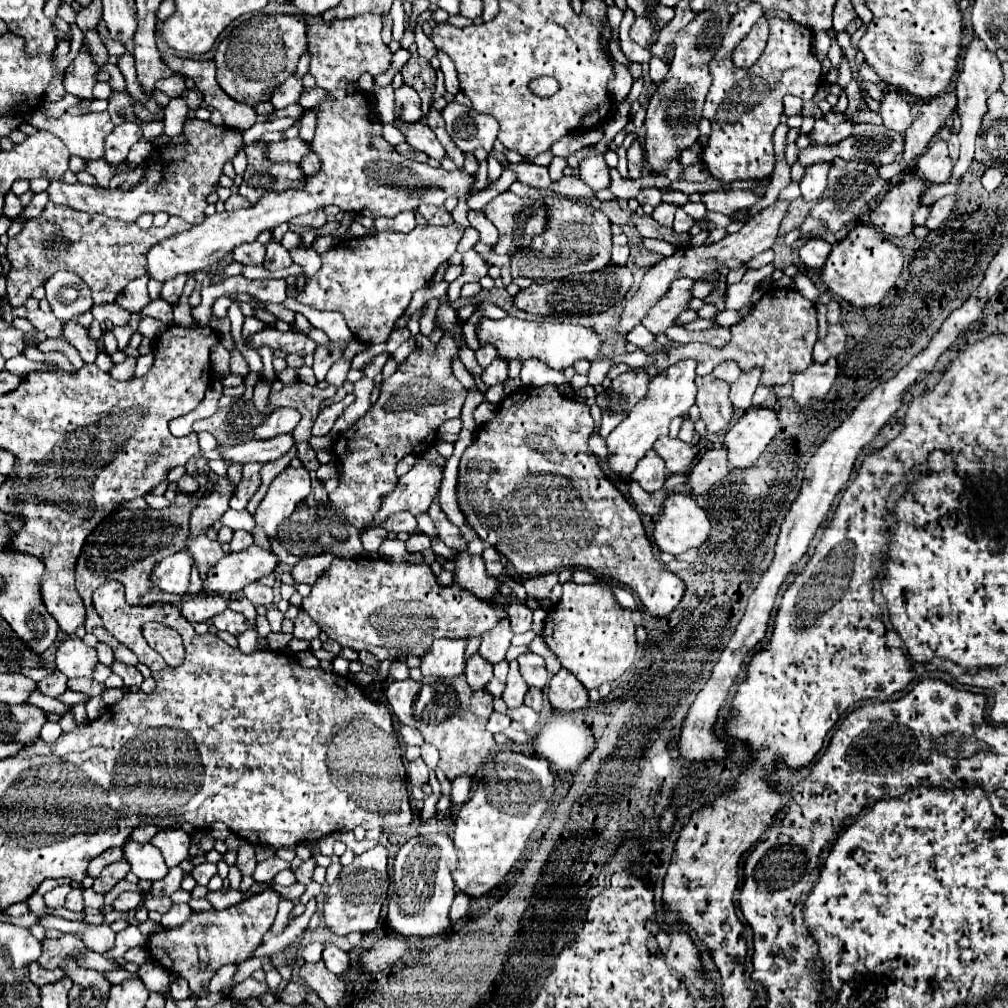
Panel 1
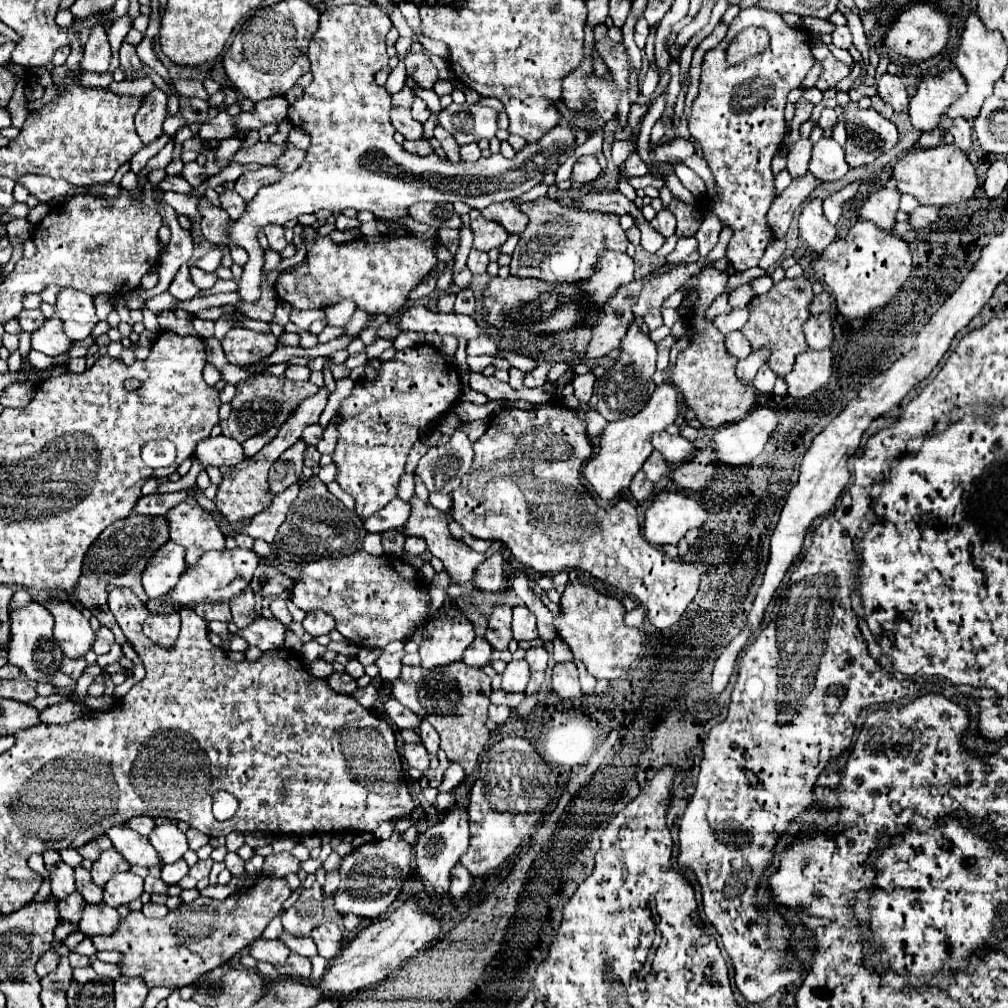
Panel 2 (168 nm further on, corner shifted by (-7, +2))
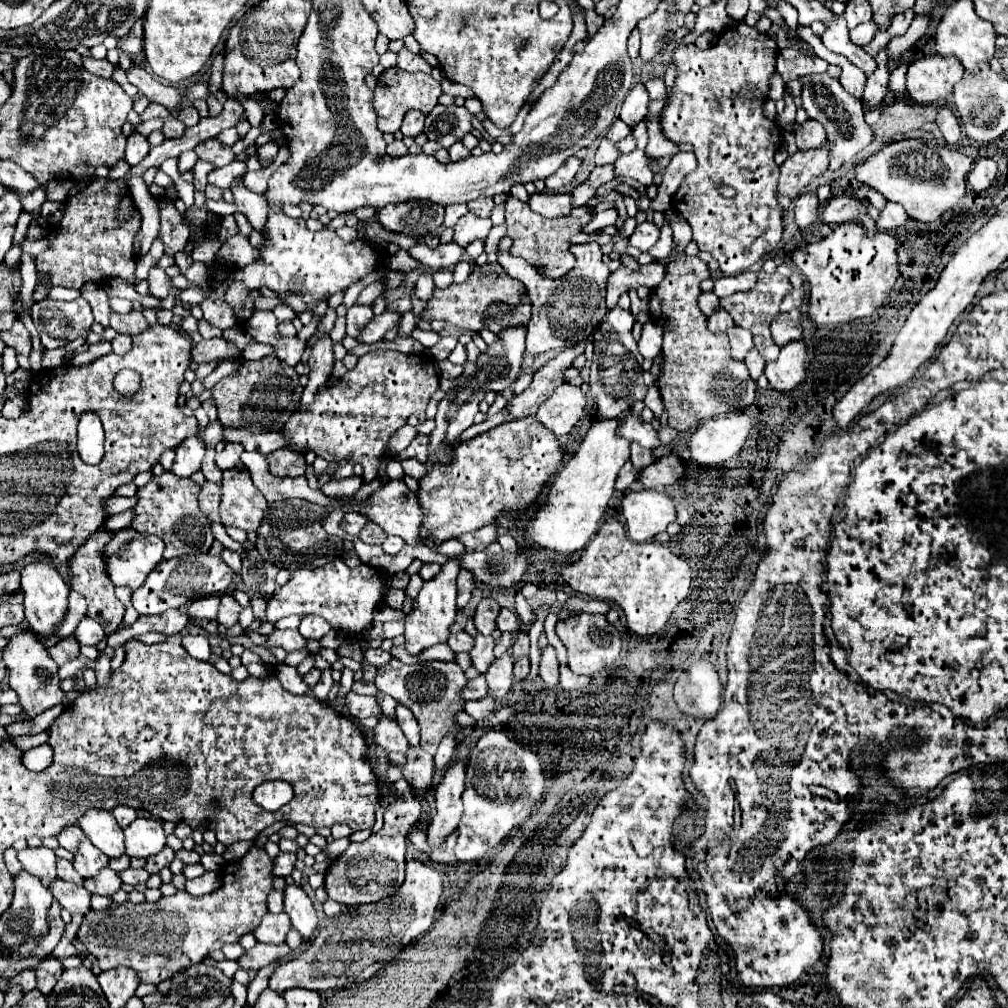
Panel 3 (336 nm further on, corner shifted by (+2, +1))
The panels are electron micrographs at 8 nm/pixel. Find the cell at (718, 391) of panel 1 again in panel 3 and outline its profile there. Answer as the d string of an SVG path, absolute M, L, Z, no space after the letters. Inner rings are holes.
M668 209L664 215L674 231L676 257L668 257L668 261L664 263L666 277L650 293L650 321L660 323L664 329L664 363L662 375L658 377L656 385L668 413L668 425L676 431L692 431L704 417L714 417L718 413L748 407L752 377L744 361L732 359L728 335L722 331L712 333L706 325L706 315L698 307L698 283L710 277L710 269L700 257L688 257L684 253L686 243L692 241L692 229L688 221L672 209Z

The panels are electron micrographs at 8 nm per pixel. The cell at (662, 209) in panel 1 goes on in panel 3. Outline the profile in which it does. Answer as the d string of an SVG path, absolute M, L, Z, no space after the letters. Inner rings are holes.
M644 221L644 223L640 223L640 225L636 227L636 231L632 233L630 245L636 247L636 249L640 249L640 251L648 251L648 249L658 241L658 237L660 237L660 229L658 229L654 223Z

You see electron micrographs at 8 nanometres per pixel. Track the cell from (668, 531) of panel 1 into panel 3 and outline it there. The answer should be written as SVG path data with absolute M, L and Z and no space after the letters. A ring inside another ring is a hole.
M656 489L632 491L622 499L622 513L626 519L626 533L636 543L652 541L656 533L676 521L674 501Z

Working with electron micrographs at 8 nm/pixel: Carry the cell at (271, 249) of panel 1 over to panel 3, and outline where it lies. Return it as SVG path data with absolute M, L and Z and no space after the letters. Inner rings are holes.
M236 177L232 181L232 195L234 195L234 203L238 207L238 211L242 211L248 221L252 223L252 227L256 231L262 231L262 225L266 223L266 213L268 213L268 203L266 203L266 197L264 195L258 195L258 193L252 193L242 177Z

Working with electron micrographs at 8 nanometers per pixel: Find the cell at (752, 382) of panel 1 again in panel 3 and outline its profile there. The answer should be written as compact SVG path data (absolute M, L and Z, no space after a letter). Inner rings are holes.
M730 327L728 331L728 337L730 337L730 345L732 345L732 357L742 361L746 357L746 353L754 347L754 341L752 341L752 335L748 329L742 329L742 327Z

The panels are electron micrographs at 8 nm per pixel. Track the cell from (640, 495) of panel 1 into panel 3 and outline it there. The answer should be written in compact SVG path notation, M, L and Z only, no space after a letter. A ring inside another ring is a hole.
M628 461L622 469L620 469L620 475L618 475L618 481L616 481L616 491L626 491L638 477L638 471L634 469L634 465Z

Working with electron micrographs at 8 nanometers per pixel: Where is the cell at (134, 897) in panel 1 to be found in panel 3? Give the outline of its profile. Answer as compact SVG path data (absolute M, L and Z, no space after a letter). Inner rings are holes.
M104 867L96 877L84 879L84 887L90 893L98 893L98 895L112 895L120 889L122 881L118 877L118 873L114 873L110 867Z

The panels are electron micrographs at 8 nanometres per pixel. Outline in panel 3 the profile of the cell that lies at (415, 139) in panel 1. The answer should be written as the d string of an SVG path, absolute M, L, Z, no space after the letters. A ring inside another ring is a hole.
M398 67L386 69L380 77L378 77L378 85L374 89L374 111L378 115L378 129L382 133L396 133L400 129L402 117L408 109L417 109L425 115L428 114L438 103L438 95L442 93L440 83L432 79L432 75L426 73L408 73L402 71Z

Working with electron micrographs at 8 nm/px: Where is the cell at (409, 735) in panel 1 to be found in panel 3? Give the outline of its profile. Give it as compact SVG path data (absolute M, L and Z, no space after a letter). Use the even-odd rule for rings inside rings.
M352 691L346 695L346 707L348 707L350 717L368 729L374 727L374 721L378 721L378 713L382 713L382 709L374 697L358 695Z

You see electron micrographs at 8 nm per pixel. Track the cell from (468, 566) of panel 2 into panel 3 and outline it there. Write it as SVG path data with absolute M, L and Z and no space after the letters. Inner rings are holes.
M402 479L398 481L386 481L376 493L372 493L368 499L362 499L362 501L356 501L354 495L348 495L348 497L332 497L332 503L326 505L326 513L332 513L336 509L342 509L342 511L354 511L354 513L360 513L364 515L368 521L372 523L378 523L388 535L398 535L402 537L408 545L416 547L416 545L426 545L430 547L432 551L438 549L438 545L434 545L432 541L422 541L420 537L420 527L422 527L422 507L418 505L414 493L406 487L406 483Z

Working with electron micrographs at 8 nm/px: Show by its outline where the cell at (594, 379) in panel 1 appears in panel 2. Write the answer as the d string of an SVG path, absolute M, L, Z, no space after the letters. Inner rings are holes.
M587 372L583 376L575 376L573 380L573 388L575 388L575 396L581 400L581 402L589 402L591 394L593 394L593 382L595 382L595 374L593 372Z

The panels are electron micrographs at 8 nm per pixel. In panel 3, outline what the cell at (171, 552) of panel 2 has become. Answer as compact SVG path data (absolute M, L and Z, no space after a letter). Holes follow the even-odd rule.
M124 527L124 529L114 533L114 537L104 545L100 555L104 559L104 571L106 571L108 579L116 587L124 585L124 587L130 587L134 591L134 589L142 587L150 569L154 569L154 565L158 565L158 561L162 561L162 549L164 549L164 543L158 537L138 533L132 527Z

